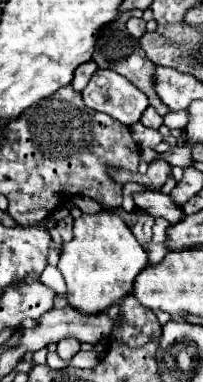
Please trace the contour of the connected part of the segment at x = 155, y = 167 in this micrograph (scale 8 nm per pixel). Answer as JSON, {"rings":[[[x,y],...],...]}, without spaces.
{"rings":[[[156,158],[156,160],[150,164],[150,168],[148,168],[146,174],[126,174],[124,170],[110,170],[110,174],[112,174],[112,178],[116,178],[116,182],[120,182],[120,184],[140,182],[140,184],[150,186],[150,188],[162,188],[164,182],[166,182],[166,178],[168,178],[168,174],[170,174],[170,168],[172,168],[172,166],[170,166],[168,162],[164,162],[162,158]]]}

